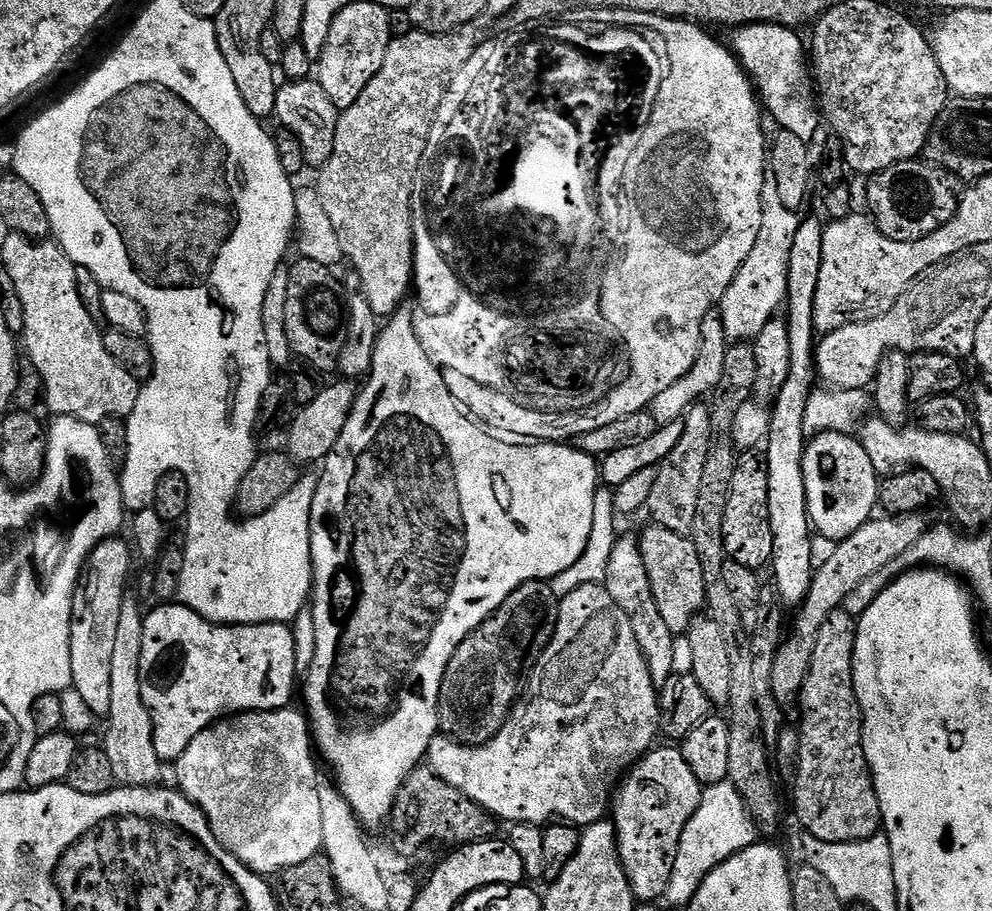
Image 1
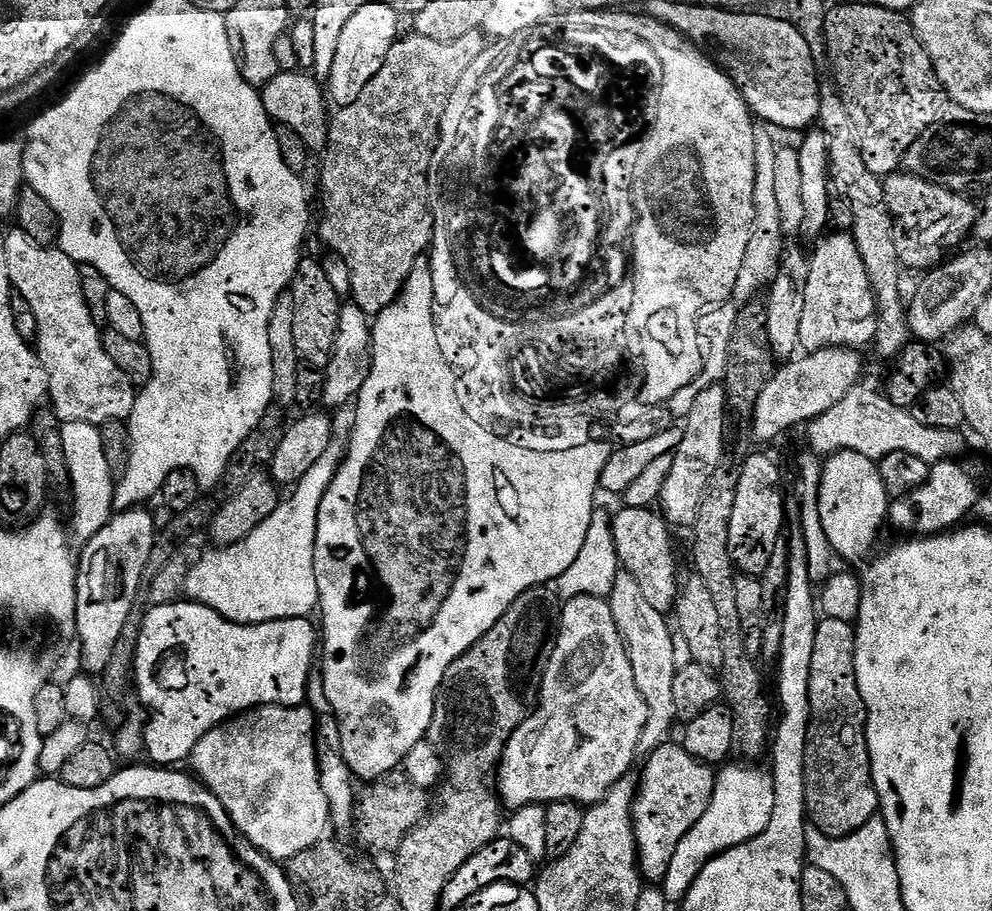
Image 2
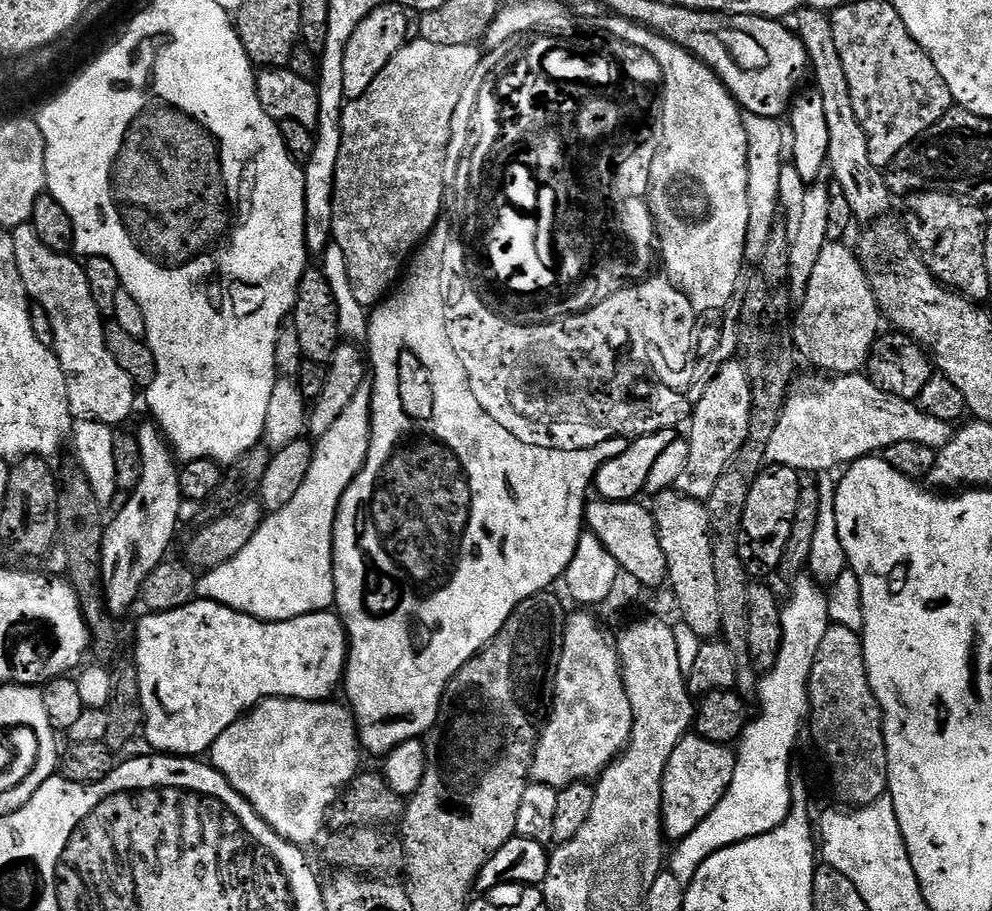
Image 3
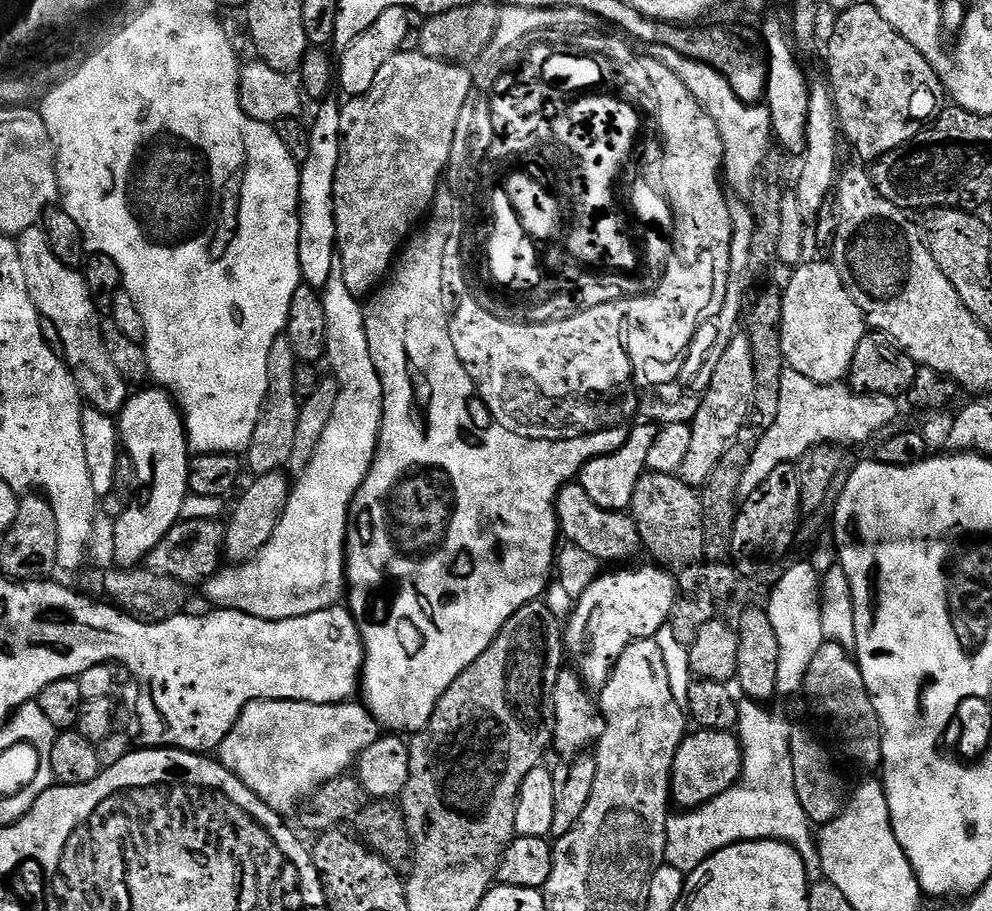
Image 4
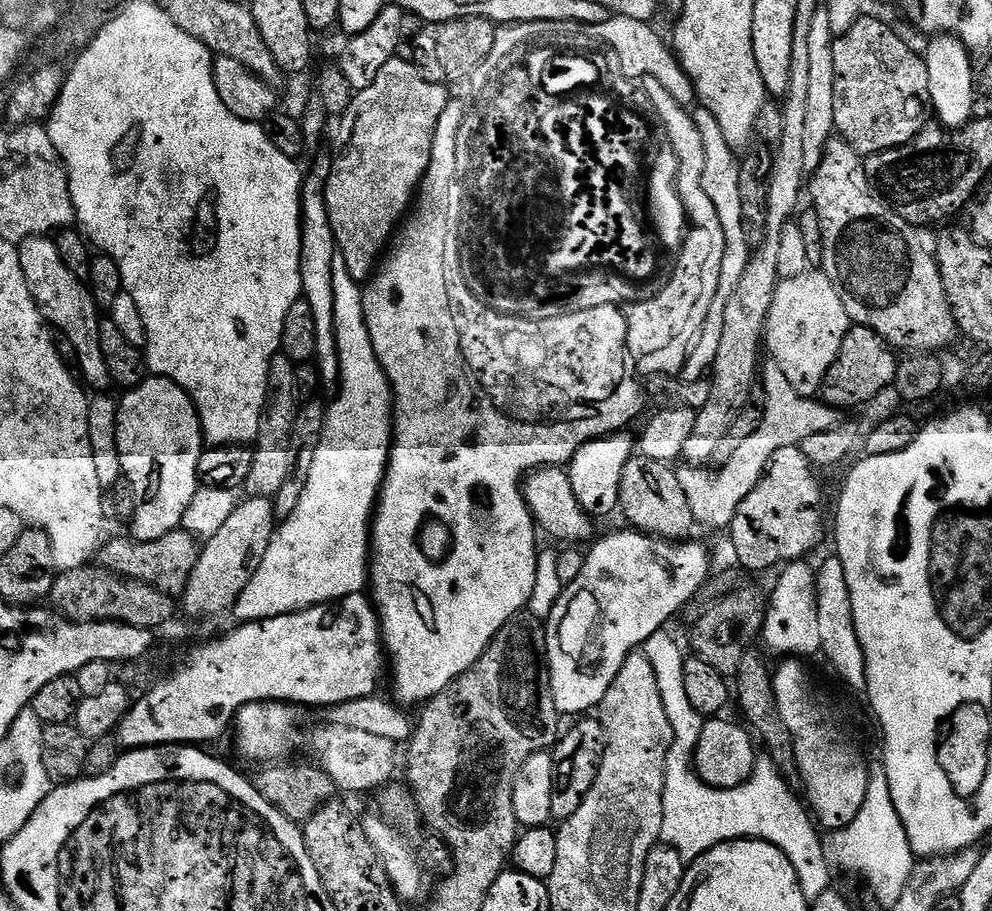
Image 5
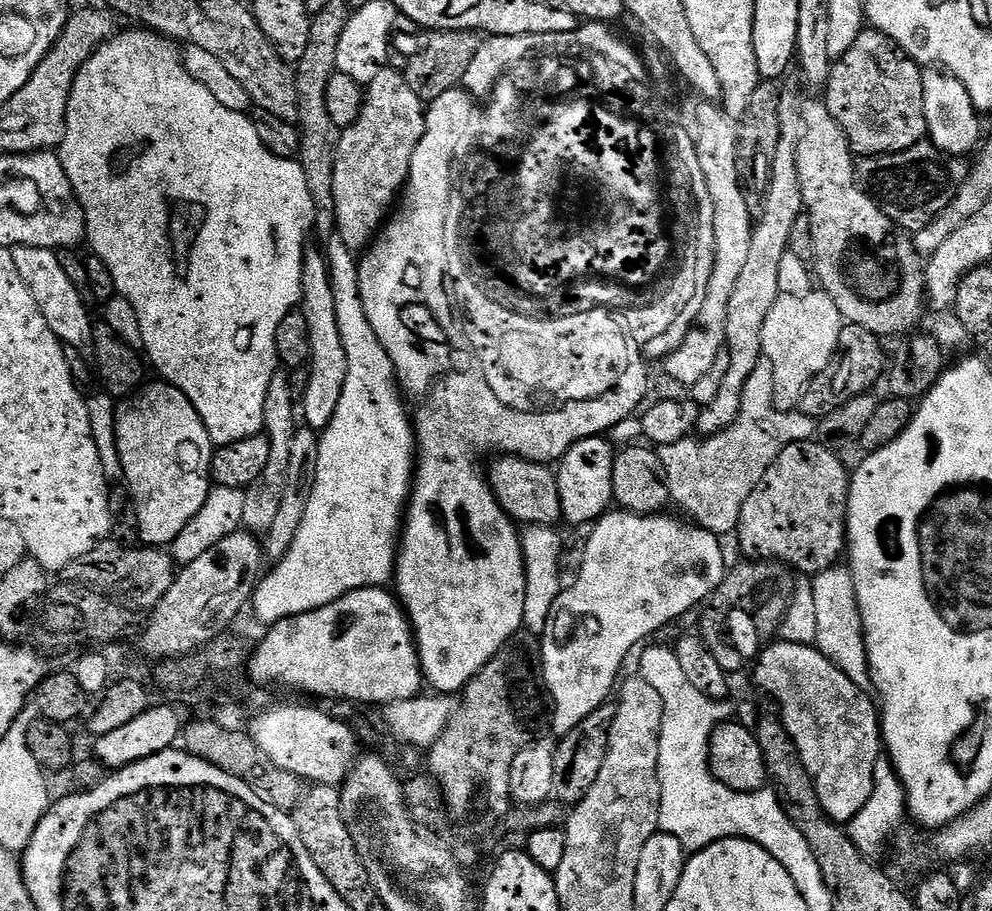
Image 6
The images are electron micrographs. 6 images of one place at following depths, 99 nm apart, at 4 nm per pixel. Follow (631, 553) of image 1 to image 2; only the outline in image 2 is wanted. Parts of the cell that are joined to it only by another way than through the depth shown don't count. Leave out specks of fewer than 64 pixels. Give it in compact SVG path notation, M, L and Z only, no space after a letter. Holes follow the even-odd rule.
M625 571L619 573L613 590L606 599L614 614L614 622L618 626L620 637L624 639L630 666L634 668L634 682L640 693L644 695L649 713L665 712L670 718L675 717L673 687L678 671L678 665L676 665L678 644L674 639L674 632L669 621L668 624L664 621L667 620L665 613L654 610L654 606L646 602L646 597L642 595L642 586L638 586L638 582Z

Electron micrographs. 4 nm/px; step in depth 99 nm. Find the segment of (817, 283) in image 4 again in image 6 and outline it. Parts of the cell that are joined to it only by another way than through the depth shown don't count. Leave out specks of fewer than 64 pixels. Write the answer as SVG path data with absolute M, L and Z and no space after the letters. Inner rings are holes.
M813 290L805 296L782 296L774 302L774 310L762 326L763 359L772 364L776 386L776 403L782 412L799 409L802 394L808 384L837 355L840 347L840 332L846 321L823 290Z

